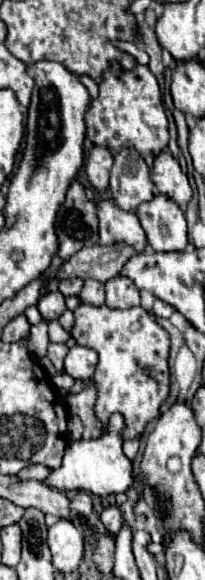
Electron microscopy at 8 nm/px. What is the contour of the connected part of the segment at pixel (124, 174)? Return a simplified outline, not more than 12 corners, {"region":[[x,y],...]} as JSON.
{"region":[[132,148],[114,156],[110,192],[136,214],[156,188],[142,156]]}

